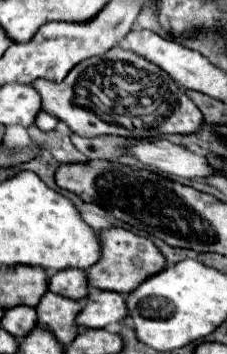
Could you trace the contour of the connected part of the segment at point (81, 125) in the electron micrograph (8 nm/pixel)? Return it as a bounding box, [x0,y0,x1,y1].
[33,47,201,139]

